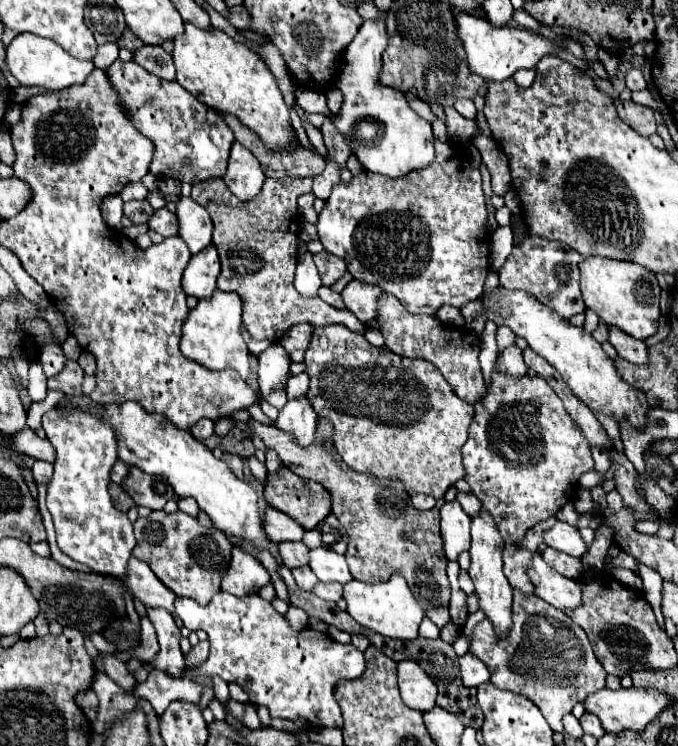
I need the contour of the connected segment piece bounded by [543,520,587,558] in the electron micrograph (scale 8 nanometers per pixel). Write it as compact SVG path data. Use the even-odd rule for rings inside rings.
M557 520L557 526L547 530L543 538L545 538L547 546L551 546L555 550L561 550L561 552L565 552L569 556L575 556L575 558L581 558L587 552L587 546L585 546L579 530L575 526L559 522L559 520Z

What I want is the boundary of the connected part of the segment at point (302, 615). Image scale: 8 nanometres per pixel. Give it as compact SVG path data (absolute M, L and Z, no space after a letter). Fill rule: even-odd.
M289 606L285 618L291 622L291 626L295 626L295 630L307 626L307 612L301 610L301 608L293 608L293 606Z

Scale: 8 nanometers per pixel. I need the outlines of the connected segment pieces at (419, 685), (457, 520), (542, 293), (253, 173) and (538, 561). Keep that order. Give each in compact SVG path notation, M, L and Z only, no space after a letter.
M401 660L397 664L397 678L403 702L419 712L427 712L435 706L437 686L429 674L413 660Z
M457 500L445 502L441 506L441 538L449 560L457 560L463 550L469 550L469 526L471 518L463 512Z
M525 236L519 246L513 246L507 262L499 270L501 286L507 290L525 290L529 296L537 298L547 308L555 310L561 318L569 320L571 316L585 312L585 304L579 290L579 262L583 256L561 242L547 240L541 236Z
M239 142L233 144L231 148L231 156L229 156L229 168L223 176L227 188L239 198L239 200L251 200L255 194L259 194L263 182L265 182L265 174L259 166L259 162L255 160L255 156L241 146Z
M533 554L529 568L531 580L535 582L535 596L555 606L557 610L575 610L581 606L581 588L575 580L569 580L545 564L541 554Z

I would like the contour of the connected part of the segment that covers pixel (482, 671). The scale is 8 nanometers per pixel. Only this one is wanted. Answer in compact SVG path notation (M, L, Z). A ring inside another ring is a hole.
M467 652L465 656L459 658L459 666L461 666L463 684L467 688L473 688L473 686L479 686L483 682L489 682L489 670L487 670L487 666L477 656L473 656L471 652Z

